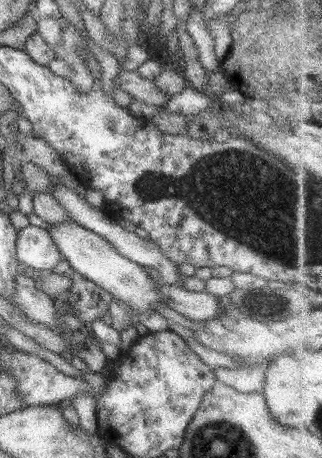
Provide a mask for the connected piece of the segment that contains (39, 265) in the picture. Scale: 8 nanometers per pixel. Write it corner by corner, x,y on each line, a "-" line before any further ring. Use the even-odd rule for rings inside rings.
26,223
17,228
16,257
21,266
51,272
59,264
61,255
47,230

